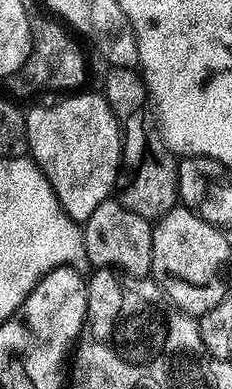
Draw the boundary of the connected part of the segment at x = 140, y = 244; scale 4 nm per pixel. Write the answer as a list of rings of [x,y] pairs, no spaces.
[[[118,198],[106,199],[101,205],[97,205],[97,209],[93,209],[93,217],[82,224],[88,264],[95,269],[110,267],[124,275],[132,275],[138,279],[148,278],[153,261],[152,226],[152,220],[125,209]]]

